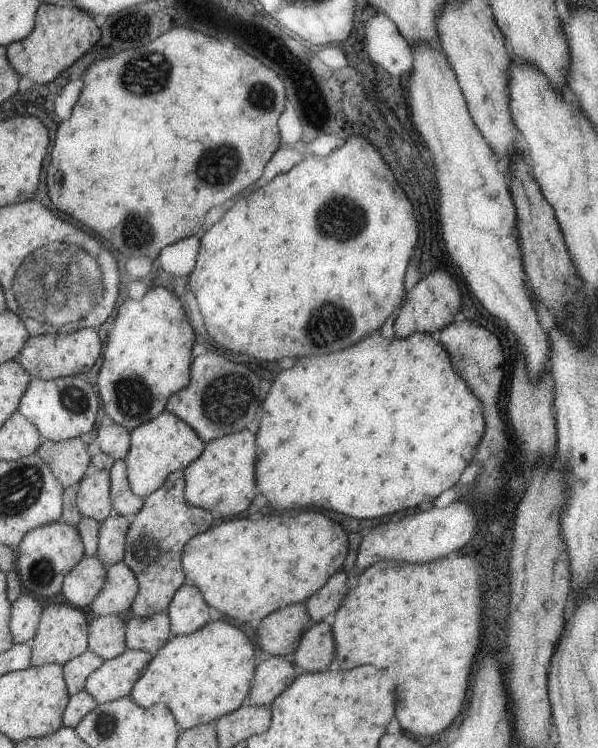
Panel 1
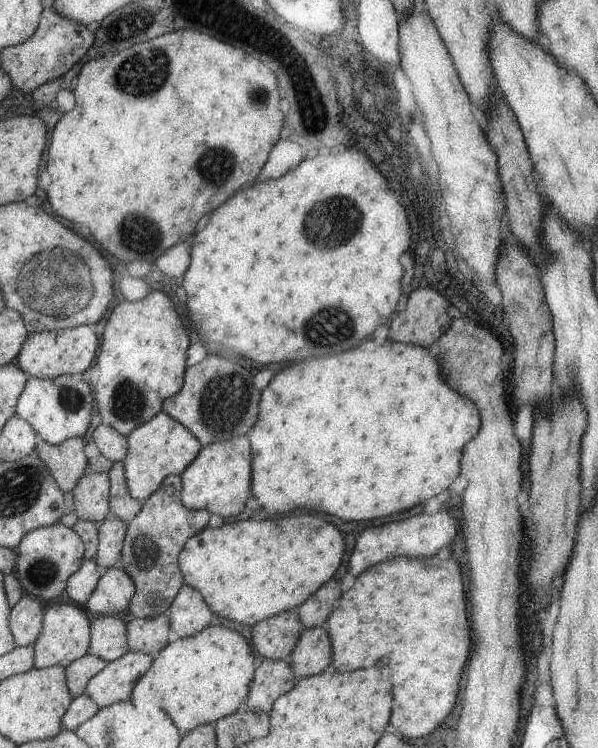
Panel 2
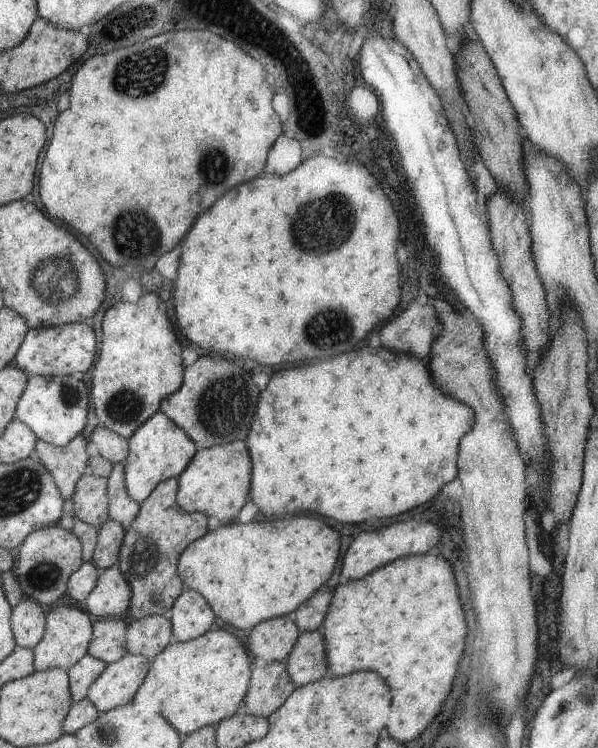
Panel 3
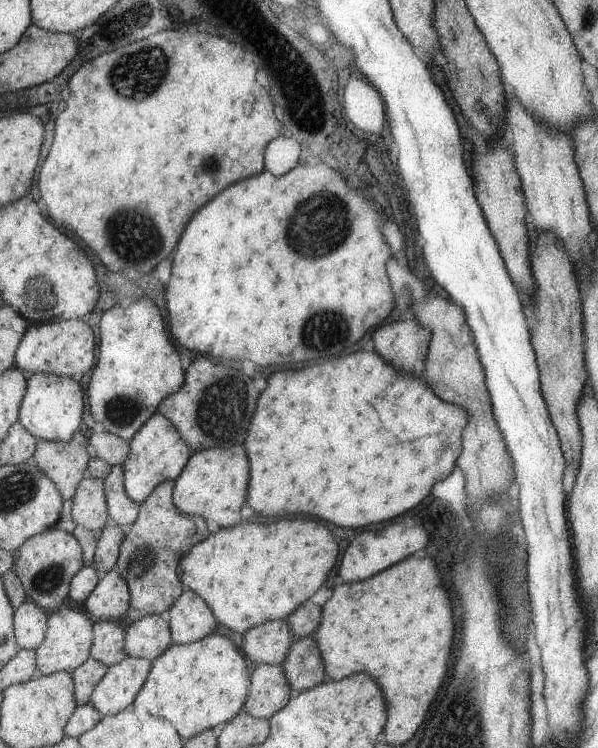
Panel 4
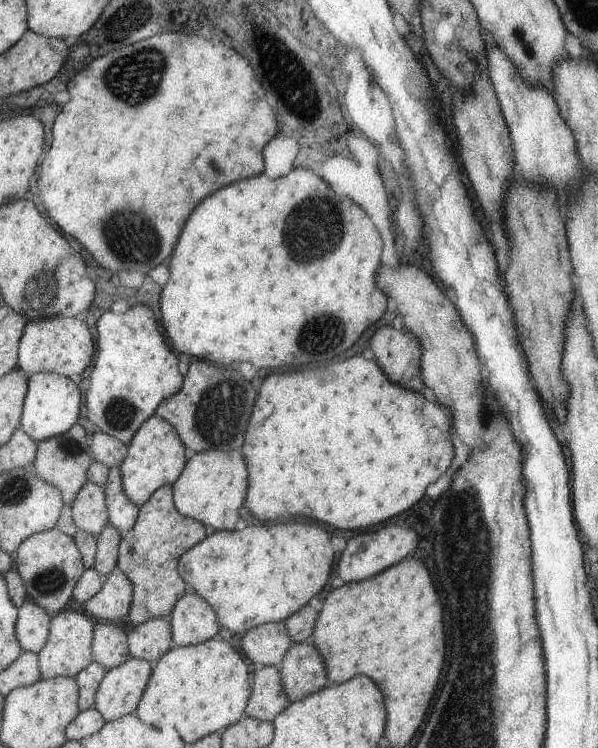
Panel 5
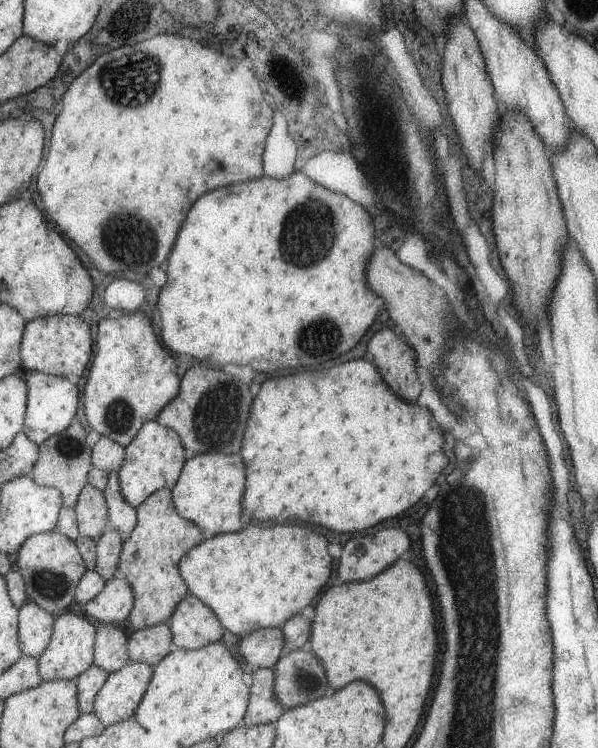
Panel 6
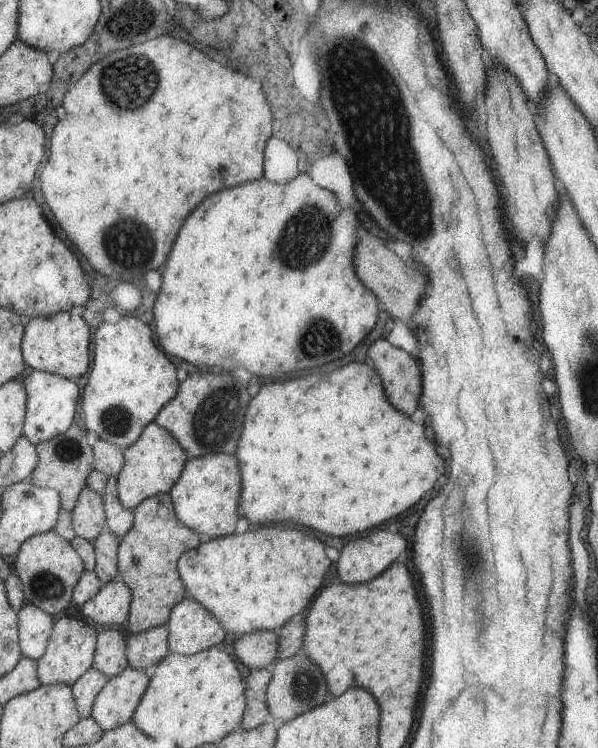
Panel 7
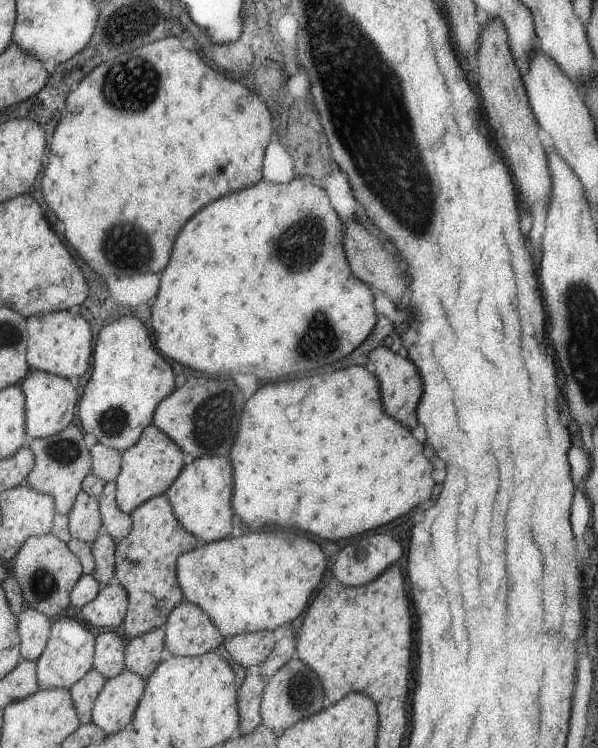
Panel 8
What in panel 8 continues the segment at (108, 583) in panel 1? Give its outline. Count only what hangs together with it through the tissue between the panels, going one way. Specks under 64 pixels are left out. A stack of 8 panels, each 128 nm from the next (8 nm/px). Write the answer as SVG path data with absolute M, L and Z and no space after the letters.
M117 582L102 585L97 596L83 605L81 618L97 628L117 628L123 622L128 605L125 589Z

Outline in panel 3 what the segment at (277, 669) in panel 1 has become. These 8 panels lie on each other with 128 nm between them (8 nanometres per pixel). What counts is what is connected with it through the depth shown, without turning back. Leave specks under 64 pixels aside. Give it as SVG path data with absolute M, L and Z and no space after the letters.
M284 661L257 663L251 668L244 696L246 714L267 718L285 702L295 687Z

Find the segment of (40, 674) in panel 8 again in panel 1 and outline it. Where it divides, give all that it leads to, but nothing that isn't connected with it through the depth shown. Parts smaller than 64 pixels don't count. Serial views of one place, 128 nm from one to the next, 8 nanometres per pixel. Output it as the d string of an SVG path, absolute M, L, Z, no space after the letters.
M49 604L41 611L38 627L30 645L30 666L57 663L65 664L69 659L88 650L88 621L90 615L85 609L73 608L73 605Z

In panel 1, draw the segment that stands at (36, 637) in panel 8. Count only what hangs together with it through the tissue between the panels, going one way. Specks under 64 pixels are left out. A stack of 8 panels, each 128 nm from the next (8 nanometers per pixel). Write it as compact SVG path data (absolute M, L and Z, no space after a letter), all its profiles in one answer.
M22 592L10 606L9 632L13 644L30 643L36 633L41 614L38 599L29 592Z

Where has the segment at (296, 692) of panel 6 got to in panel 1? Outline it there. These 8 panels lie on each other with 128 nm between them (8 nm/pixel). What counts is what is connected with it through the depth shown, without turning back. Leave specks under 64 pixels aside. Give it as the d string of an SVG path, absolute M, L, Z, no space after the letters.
M313 623L301 635L297 648L293 652L293 664L305 673L316 673L328 670L328 664L334 658L335 645L332 630L327 624Z

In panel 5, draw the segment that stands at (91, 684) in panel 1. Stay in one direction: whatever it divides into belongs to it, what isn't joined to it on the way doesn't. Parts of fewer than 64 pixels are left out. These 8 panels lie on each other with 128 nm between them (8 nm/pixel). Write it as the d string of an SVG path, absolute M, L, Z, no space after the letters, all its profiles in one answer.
M135 657L106 671L95 691L93 706L105 723L134 712L151 671L150 662Z

